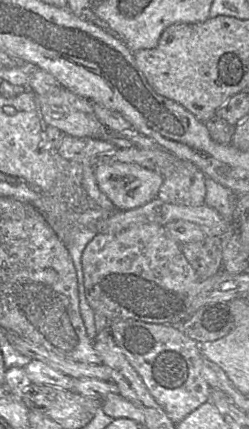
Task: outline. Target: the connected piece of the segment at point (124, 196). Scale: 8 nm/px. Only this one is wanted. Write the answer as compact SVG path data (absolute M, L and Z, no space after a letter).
M99 163L94 169L99 189L116 210L138 208L157 198L164 178L137 164Z

